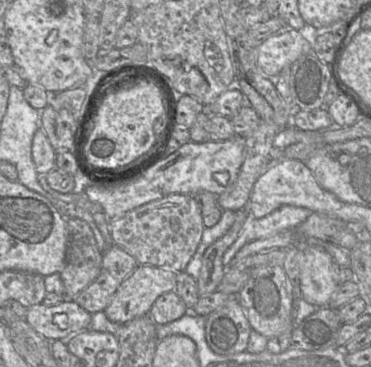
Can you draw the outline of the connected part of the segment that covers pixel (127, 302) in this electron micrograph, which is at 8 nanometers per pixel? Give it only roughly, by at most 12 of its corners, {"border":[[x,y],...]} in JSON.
{"border":[[138,265],[104,313],[118,324],[148,315],[177,273]]}

